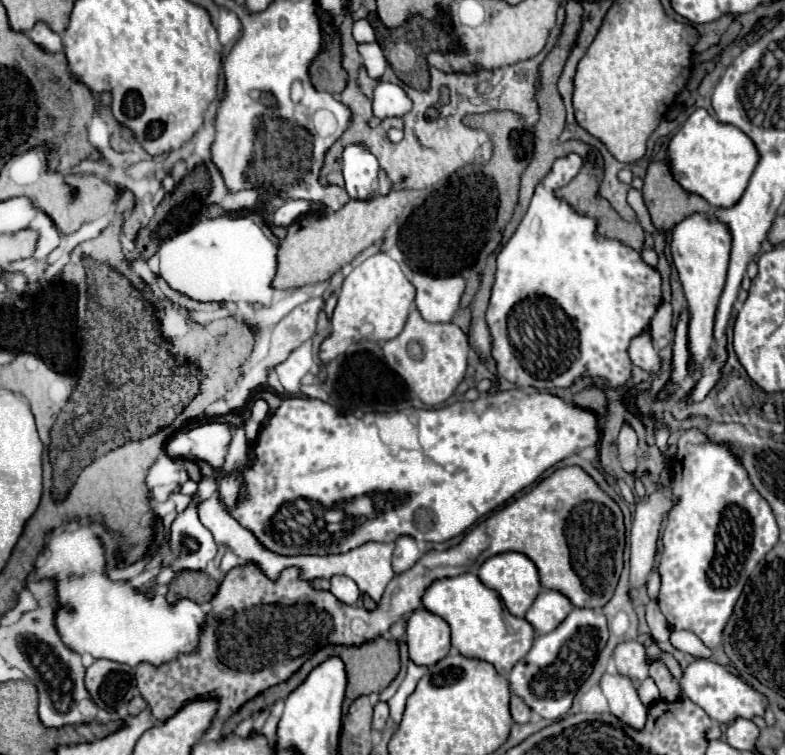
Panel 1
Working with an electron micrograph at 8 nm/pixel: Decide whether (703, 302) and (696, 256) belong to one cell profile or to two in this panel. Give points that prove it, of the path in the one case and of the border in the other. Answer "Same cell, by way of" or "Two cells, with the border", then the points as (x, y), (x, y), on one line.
Same cell, by way of (710, 280)

